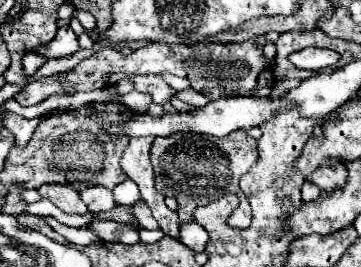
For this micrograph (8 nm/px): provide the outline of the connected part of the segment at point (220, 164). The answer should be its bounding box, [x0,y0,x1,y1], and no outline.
[150,130,258,222]

